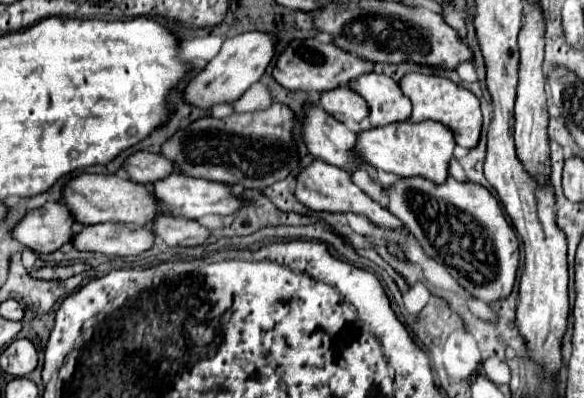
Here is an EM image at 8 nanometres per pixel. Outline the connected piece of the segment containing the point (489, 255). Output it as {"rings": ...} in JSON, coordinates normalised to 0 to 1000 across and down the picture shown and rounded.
{"rings":[[[704,445],[666,480],[666,530],[673,530],[676,545],[693,560],[724,631],[755,661],[769,691],[783,701],[786,716],[796,721],[807,741],[834,761],[858,756],[875,741],[889,676],[889,601],[878,570],[868,560],[851,500],[830,470],[813,460],[786,460],[776,445],[769,445],[759,465],[728,455],[724,445]]]}

